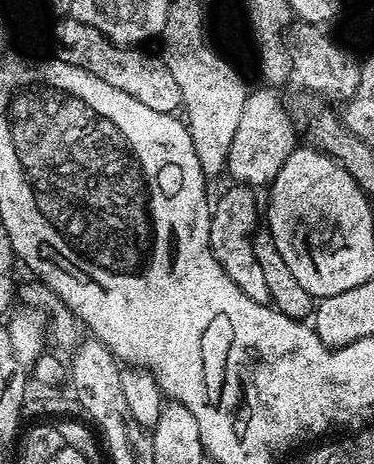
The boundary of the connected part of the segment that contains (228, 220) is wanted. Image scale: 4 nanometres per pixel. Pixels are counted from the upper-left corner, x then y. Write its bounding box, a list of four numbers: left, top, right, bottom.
[210,184,270,302]

